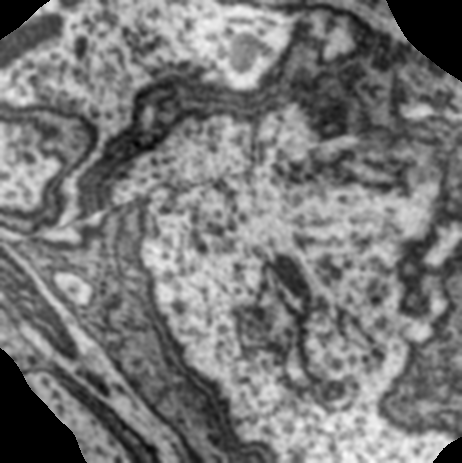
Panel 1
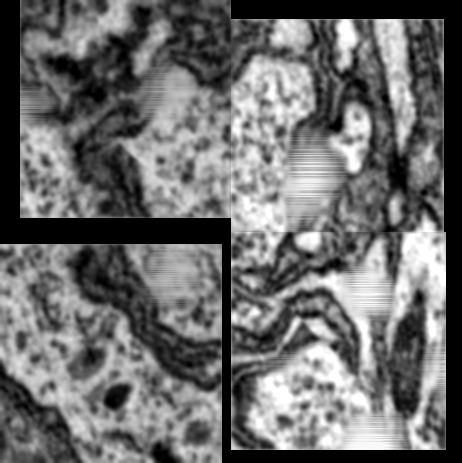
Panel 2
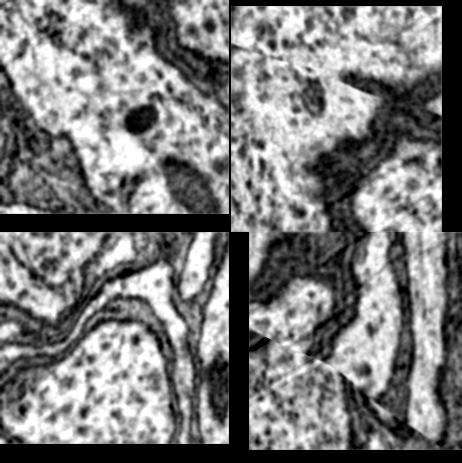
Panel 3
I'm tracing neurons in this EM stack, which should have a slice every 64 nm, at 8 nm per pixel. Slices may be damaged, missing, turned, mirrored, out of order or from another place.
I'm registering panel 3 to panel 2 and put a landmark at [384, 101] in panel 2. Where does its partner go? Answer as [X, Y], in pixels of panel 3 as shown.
[408, 299]

